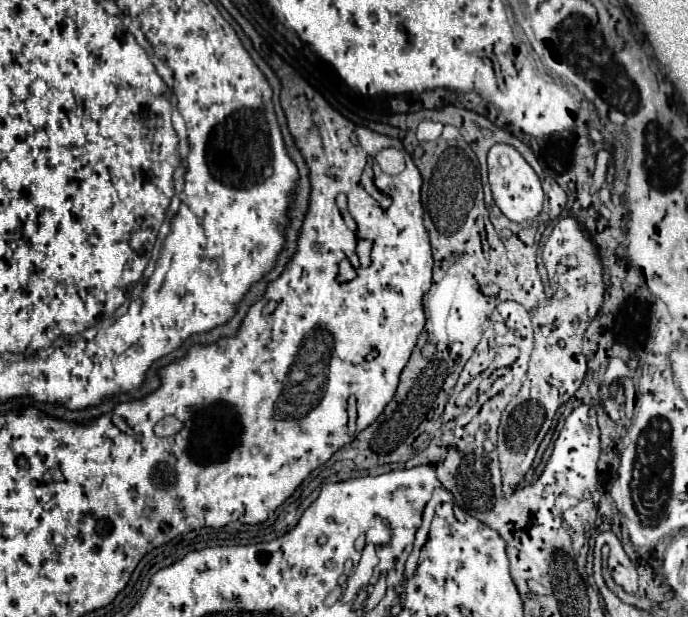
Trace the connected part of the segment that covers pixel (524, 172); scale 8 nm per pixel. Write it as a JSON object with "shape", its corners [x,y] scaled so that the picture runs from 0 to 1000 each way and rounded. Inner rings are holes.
{"shape":[[[717,235],[708,251],[709,293],[714,303],[717,326],[728,339],[728,345],[743,358],[763,358],[775,355],[786,345],[789,335],[789,306],[781,280],[772,267],[746,241],[743,235]]]}

